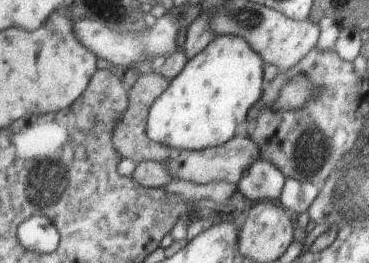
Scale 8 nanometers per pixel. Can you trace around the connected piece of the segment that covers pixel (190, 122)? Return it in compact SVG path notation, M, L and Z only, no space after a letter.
M217 35L199 54L187 61L183 70L168 84L167 90L155 99L148 112L147 136L155 142L177 151L200 151L225 144L235 136L237 126L246 120L249 109L262 97L265 86L265 62L251 45L240 36Z

